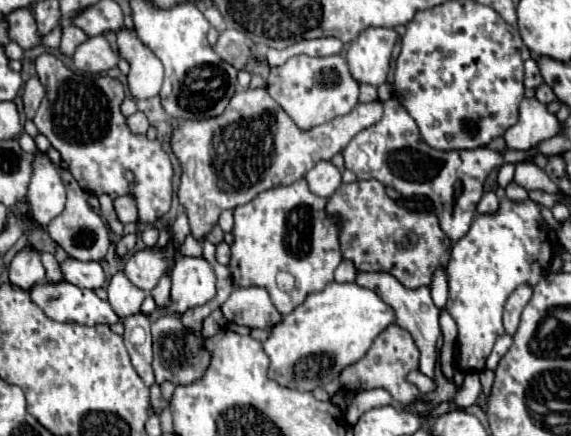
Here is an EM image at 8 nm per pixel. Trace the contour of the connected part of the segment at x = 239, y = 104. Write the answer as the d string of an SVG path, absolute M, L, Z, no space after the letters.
M246 89L236 91L228 107L220 117L210 117L208 121L180 121L170 137L170 149L182 165L182 177L178 187L178 201L186 209L192 237L196 241L206 239L206 235L218 225L218 217L226 209L236 209L256 199L262 191L268 191L278 185L292 185L302 179L308 169L318 161L328 161L336 153L342 153L344 147L364 129L372 127L382 117L382 103L358 103L348 115L336 117L328 123L322 123L312 129L300 129L286 111L268 95L266 89Z

